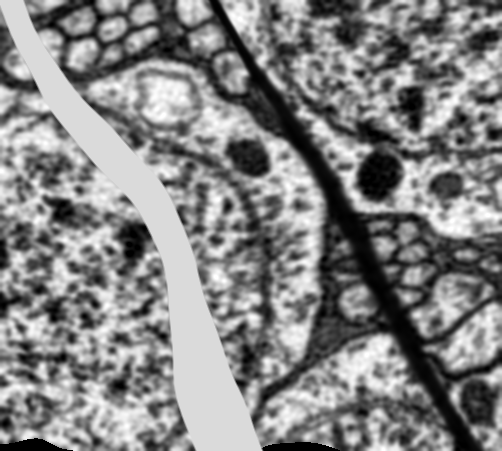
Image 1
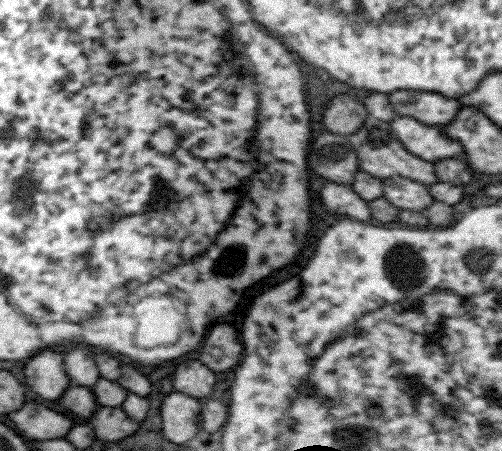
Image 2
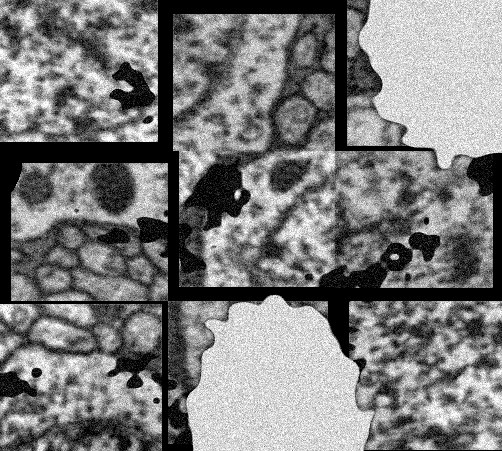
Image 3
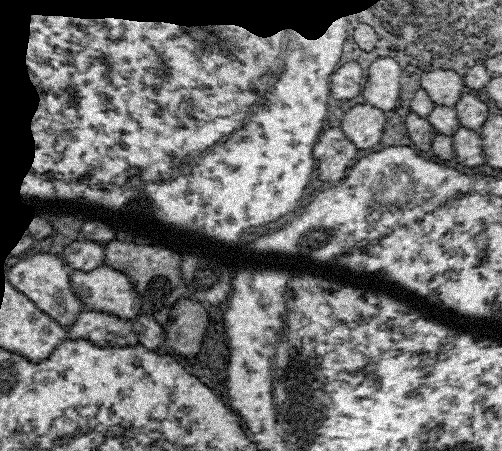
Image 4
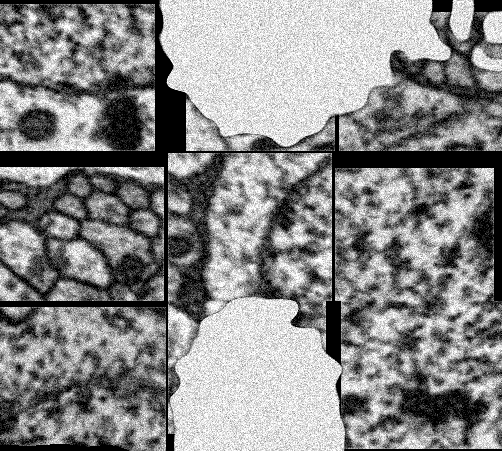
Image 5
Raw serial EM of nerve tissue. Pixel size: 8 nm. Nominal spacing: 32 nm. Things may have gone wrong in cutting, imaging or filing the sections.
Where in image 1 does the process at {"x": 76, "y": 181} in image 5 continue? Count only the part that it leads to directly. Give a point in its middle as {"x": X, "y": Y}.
{"x": 405, "y": 232}

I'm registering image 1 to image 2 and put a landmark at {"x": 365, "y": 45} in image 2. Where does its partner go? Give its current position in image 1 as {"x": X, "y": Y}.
{"x": 370, "y": 378}

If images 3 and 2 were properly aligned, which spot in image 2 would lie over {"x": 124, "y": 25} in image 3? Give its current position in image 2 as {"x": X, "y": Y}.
{"x": 381, "y": 409}

